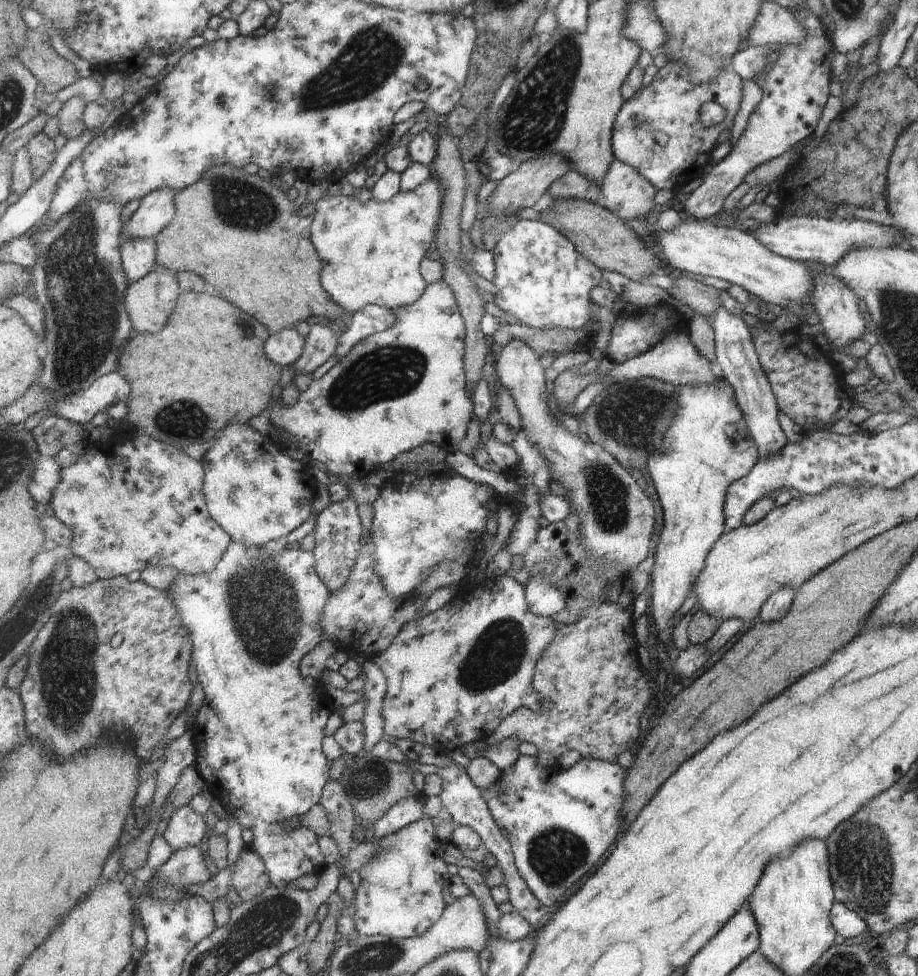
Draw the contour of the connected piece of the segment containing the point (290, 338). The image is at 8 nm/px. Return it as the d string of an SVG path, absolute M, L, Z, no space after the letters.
M283 328L275 332L265 344L265 352L278 366L293 367L304 354L306 338L295 328Z

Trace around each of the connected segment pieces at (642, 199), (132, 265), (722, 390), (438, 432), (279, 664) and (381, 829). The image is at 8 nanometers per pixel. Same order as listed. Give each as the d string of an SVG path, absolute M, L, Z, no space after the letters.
M615 158L602 183L605 208L621 221L646 217L655 210L655 186L633 166Z
M154 238L122 240L122 262L129 282L139 282L158 269L157 242Z
M717 380L709 386L678 385L677 388L680 392L679 408L669 430L665 432L665 446L661 446L659 454L653 454L647 466L649 480L655 480L664 510L664 529L656 545L657 562L652 570L650 614L659 632L657 641L665 642L669 649L674 649L673 618L693 590L693 582L704 569L708 553L727 530L724 527L723 512L725 492L733 482L745 477L758 460L756 444L749 435L740 408L737 407L736 396L726 381Z
M438 281L428 285L428 290L419 298L417 302L408 306L399 306L399 308L391 309L395 312L395 326L391 326L384 332L379 332L365 338L359 342L347 356L338 360L338 363L324 374L319 380L312 381L307 390L300 392L298 401L293 406L282 404L279 399L274 398L269 404L269 420L273 420L271 424L275 426L281 433L286 433L290 437L290 442L298 446L301 440L307 440L316 444L314 451L311 450L311 458L327 464L332 472L337 475L347 475L364 479L366 476L375 473L387 462L395 460L399 454L411 452L415 448L423 446L423 444L433 443L436 446L444 448L449 453L459 451L459 444L465 440L467 436L467 426L469 422L474 420L474 402L469 398L469 390L467 390L467 380L465 376L464 357L466 354L466 324L461 316L461 312L453 290L443 281Z
M233 542L229 546L229 550L225 552L225 556L221 558L221 562L215 564L215 568L211 568L209 572L201 572L201 574L189 574L189 572L177 571L166 586L163 592L173 606L179 612L181 624L185 626L185 630L189 632L191 644L193 644L192 662L198 674L199 684L205 692L204 705L214 711L214 716L207 716L207 722L201 727L203 737L197 740L196 744L196 764L203 779L208 785L208 789L217 799L227 807L227 810L236 818L241 828L246 828L251 831L253 840L251 842L253 850L259 854L259 858L263 860L265 868L270 877L270 882L276 888L286 888L287 884L297 882L301 876L305 874L319 874L327 866L324 854L320 848L320 838L315 831L307 826L297 828L287 832L283 826L287 820L295 818L295 816L305 816L315 806L321 803L322 795L324 794L325 786L331 780L331 761L327 760L327 756L323 754L323 738L325 738L325 726L327 720L331 718L331 710L329 710L329 702L327 698L326 685L323 684L320 678L304 677L301 675L300 667L307 654L313 652L321 642L325 641L325 628L321 624L325 608L329 604L329 598L332 597L332 592L325 586L323 580L318 576L315 566L314 552L304 550L287 550L279 556L269 556L265 550L259 550L255 546L244 546L240 543Z
M411 796L411 798L405 798L405 800L397 802L377 822L377 826L374 828L372 834L374 838L385 838L385 836L391 836L391 834L407 828L409 824L415 824L415 822L424 818L423 802L417 800L417 796Z

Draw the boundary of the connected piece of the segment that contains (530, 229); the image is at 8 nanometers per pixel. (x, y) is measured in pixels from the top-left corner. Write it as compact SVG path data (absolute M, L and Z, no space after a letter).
M520 219L511 232L503 234L492 250L495 264L495 276L492 280L497 292L493 294L493 302L502 310L511 314L519 324L547 330L547 328L565 328L565 330L581 330L591 318L592 291L596 289L603 271L591 260L587 260L560 230L543 220Z

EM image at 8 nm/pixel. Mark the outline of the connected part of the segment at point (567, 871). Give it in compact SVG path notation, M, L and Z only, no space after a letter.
M521 756L515 765L501 772L491 788L482 790L493 819L508 832L521 877L547 908L561 908L567 890L597 866L621 832L627 771L616 761L595 758L583 757L575 766L563 770L558 759L544 763L534 756Z

